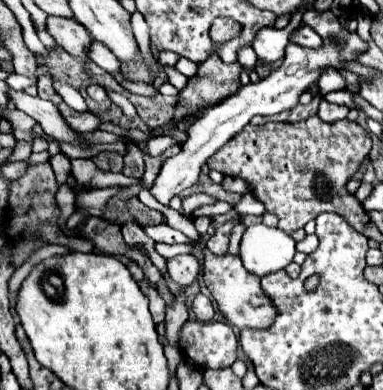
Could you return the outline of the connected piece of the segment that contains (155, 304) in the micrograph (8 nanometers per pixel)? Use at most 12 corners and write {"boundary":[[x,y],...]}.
{"boundary":[[140,284],[154,322],[164,322],[165,302],[150,284]]}

